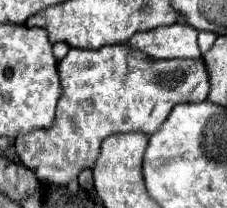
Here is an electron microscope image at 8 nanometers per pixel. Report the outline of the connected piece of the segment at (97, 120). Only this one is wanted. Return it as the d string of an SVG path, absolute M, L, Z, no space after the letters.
M104 46L102 50L84 50L70 48L64 60L58 64L60 82L64 94L58 102L56 122L50 130L34 130L34 134L26 134L26 138L18 138L16 152L20 162L38 174L38 180L52 182L58 186L68 186L70 180L78 178L84 168L92 168L98 154L100 144L110 134L118 132L146 132L154 134L162 122L168 118L172 108L182 102L200 102L208 98L210 92L210 76L202 58L188 60L152 60L138 50L122 46Z

